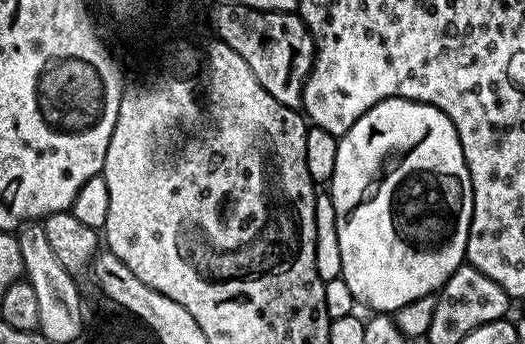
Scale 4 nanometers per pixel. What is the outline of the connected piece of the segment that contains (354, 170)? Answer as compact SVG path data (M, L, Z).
M393 96L389 100L379 102L363 114L347 130L347 134L339 137L335 150L335 170L333 176L327 181L327 195L335 206L335 226L339 234L339 258L343 258L340 279L347 282L351 289L354 301L358 305L366 304L373 308L374 313L397 313L400 308L407 306L407 302L415 302L415 298L432 296L441 291L442 286L455 274L455 270L461 264L466 263L465 251L467 250L467 234L471 230L471 214L473 213L473 187L471 186L471 174L467 170L467 162L463 158L463 146L459 142L459 134L443 114L430 104L424 104L418 100L404 100L402 96Z

